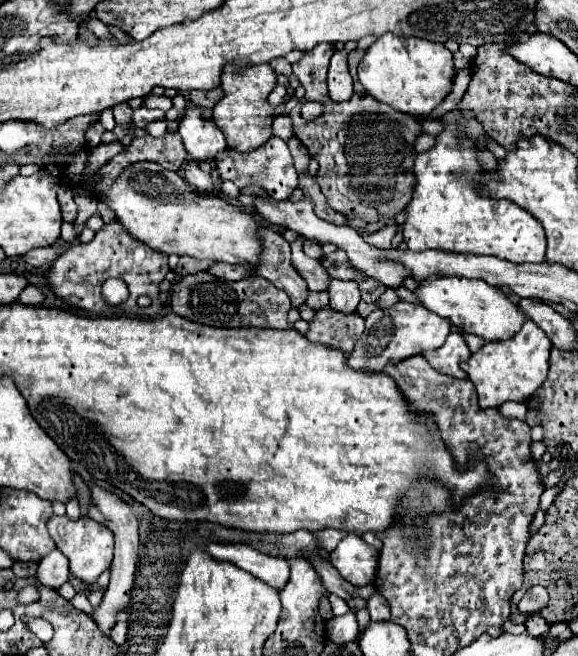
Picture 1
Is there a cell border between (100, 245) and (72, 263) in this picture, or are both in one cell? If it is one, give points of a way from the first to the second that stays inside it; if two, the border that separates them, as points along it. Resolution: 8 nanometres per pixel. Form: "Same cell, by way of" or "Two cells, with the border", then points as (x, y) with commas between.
Same cell, by way of (82, 250)

